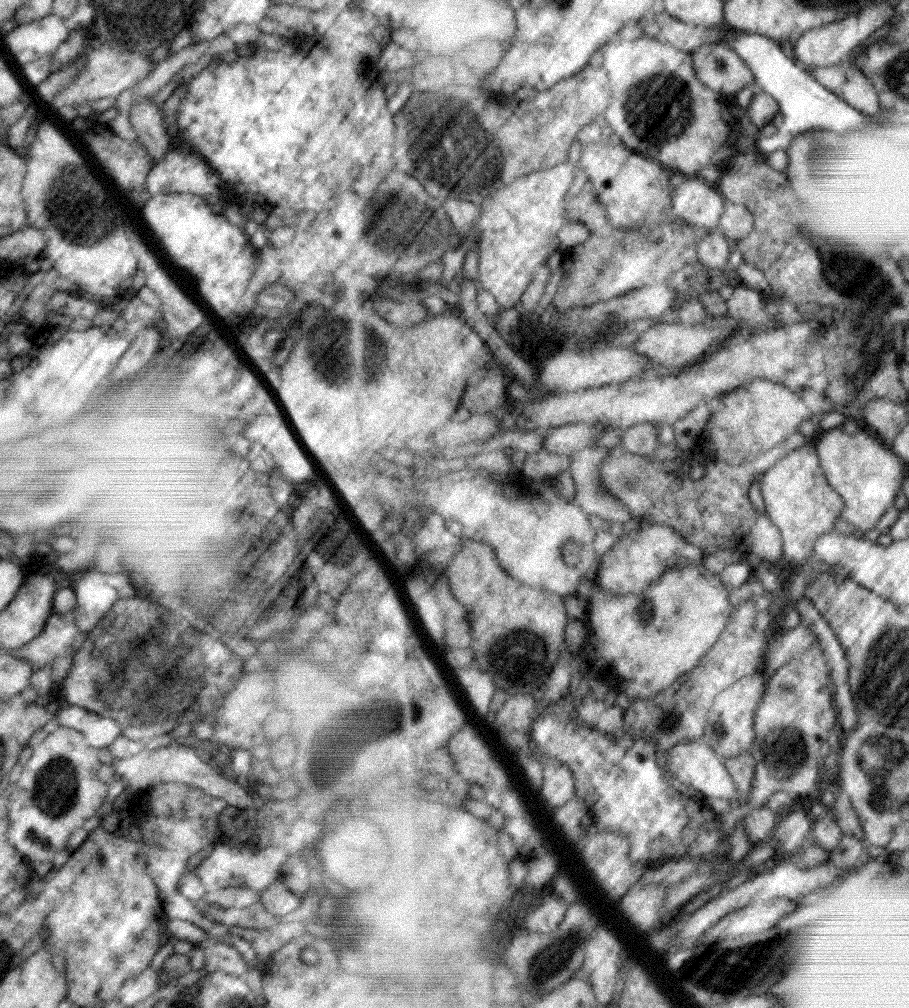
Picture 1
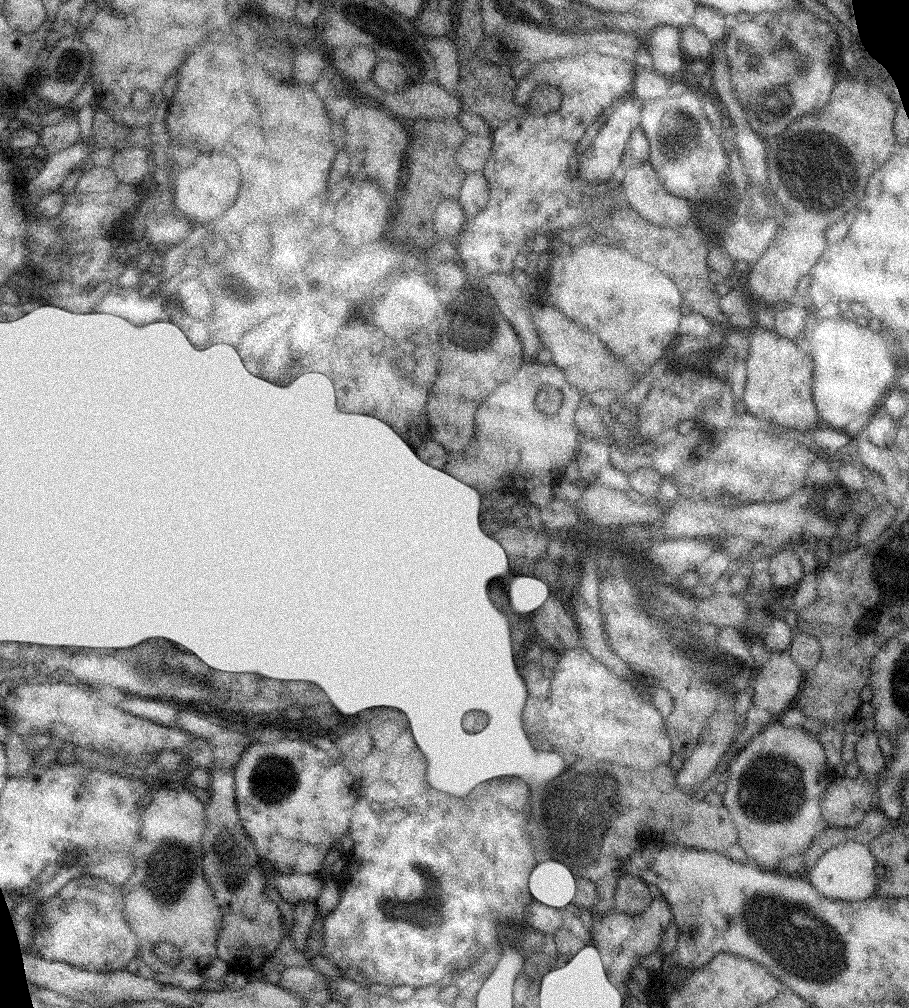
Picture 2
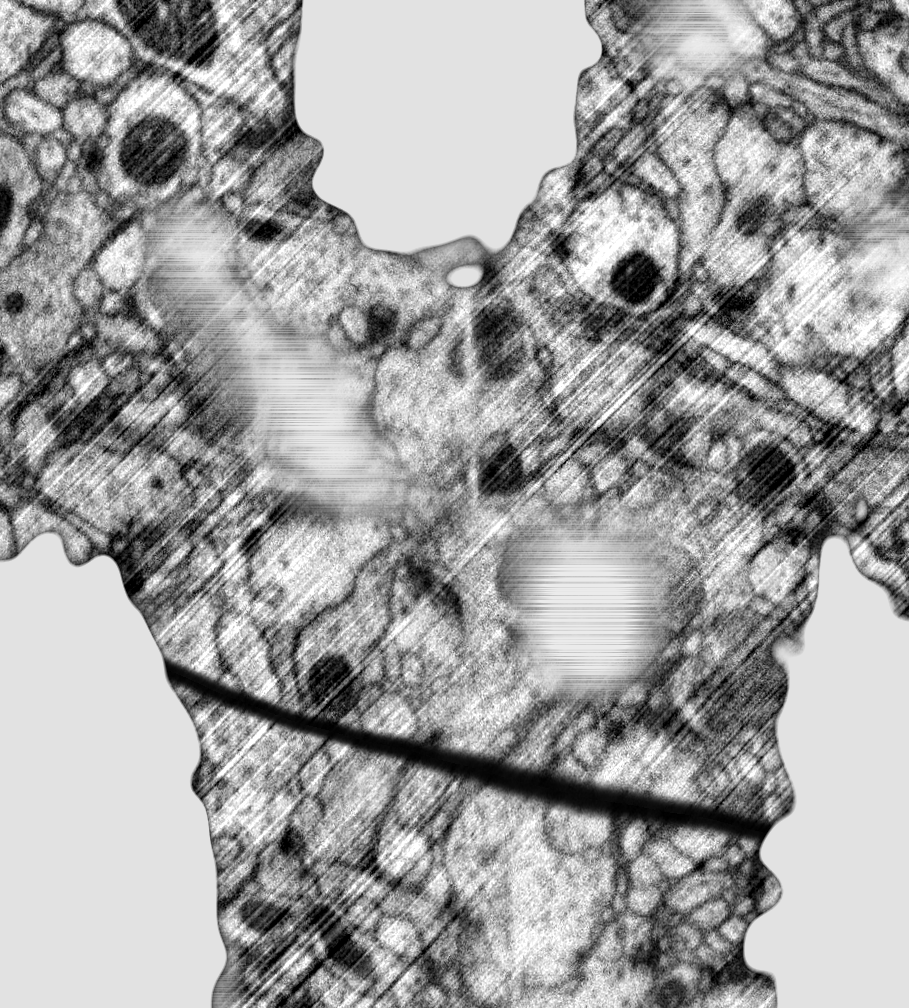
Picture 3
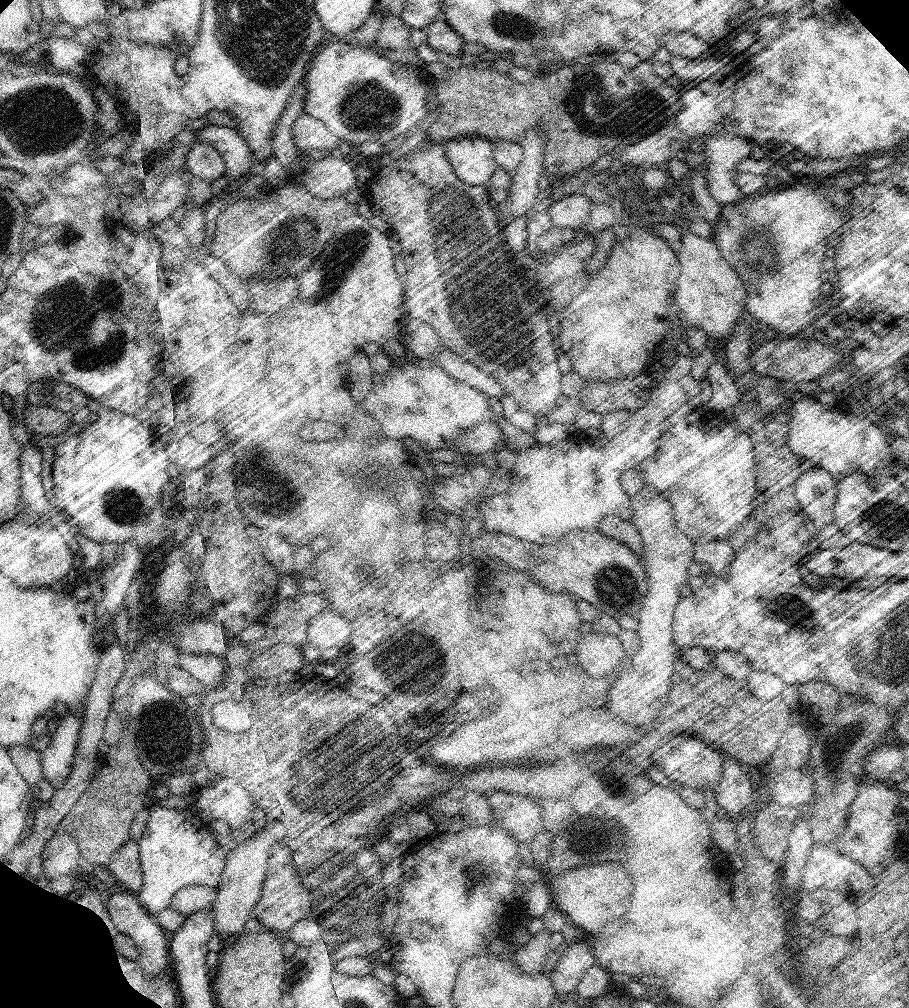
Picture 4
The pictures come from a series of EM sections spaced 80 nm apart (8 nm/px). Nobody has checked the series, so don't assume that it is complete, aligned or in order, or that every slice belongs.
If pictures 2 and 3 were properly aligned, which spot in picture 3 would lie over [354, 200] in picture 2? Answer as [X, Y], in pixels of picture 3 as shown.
[432, 787]

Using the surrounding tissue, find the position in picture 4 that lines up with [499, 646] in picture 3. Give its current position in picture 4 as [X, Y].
[472, 690]

